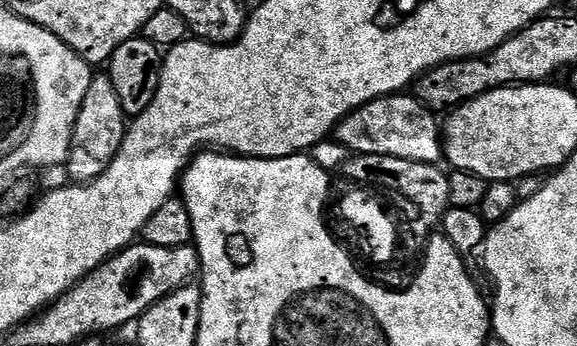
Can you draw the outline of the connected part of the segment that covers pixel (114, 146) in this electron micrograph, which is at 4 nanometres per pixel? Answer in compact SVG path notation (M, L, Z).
M99 73L92 77L89 89L85 92L85 100L81 100L81 108L71 133L71 147L67 149L65 169L71 177L68 179L75 184L86 184L109 168L121 148L129 125L129 115L121 108L121 100L117 100L117 88L113 88L110 73Z

